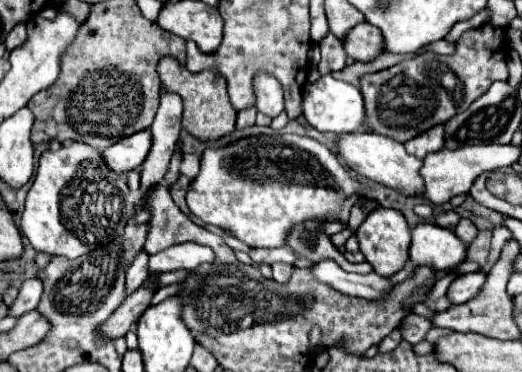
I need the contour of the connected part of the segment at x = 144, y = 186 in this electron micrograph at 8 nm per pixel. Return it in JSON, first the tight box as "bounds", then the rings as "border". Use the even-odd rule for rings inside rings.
{"bounds":[141,92,183,196],"border":[[[161,92],[159,110],[155,122],[151,124],[153,146],[147,160],[141,166],[141,196],[145,196],[151,186],[163,182],[171,154],[175,150],[175,142],[181,134],[181,114],[183,104],[179,102],[179,94]]]}

